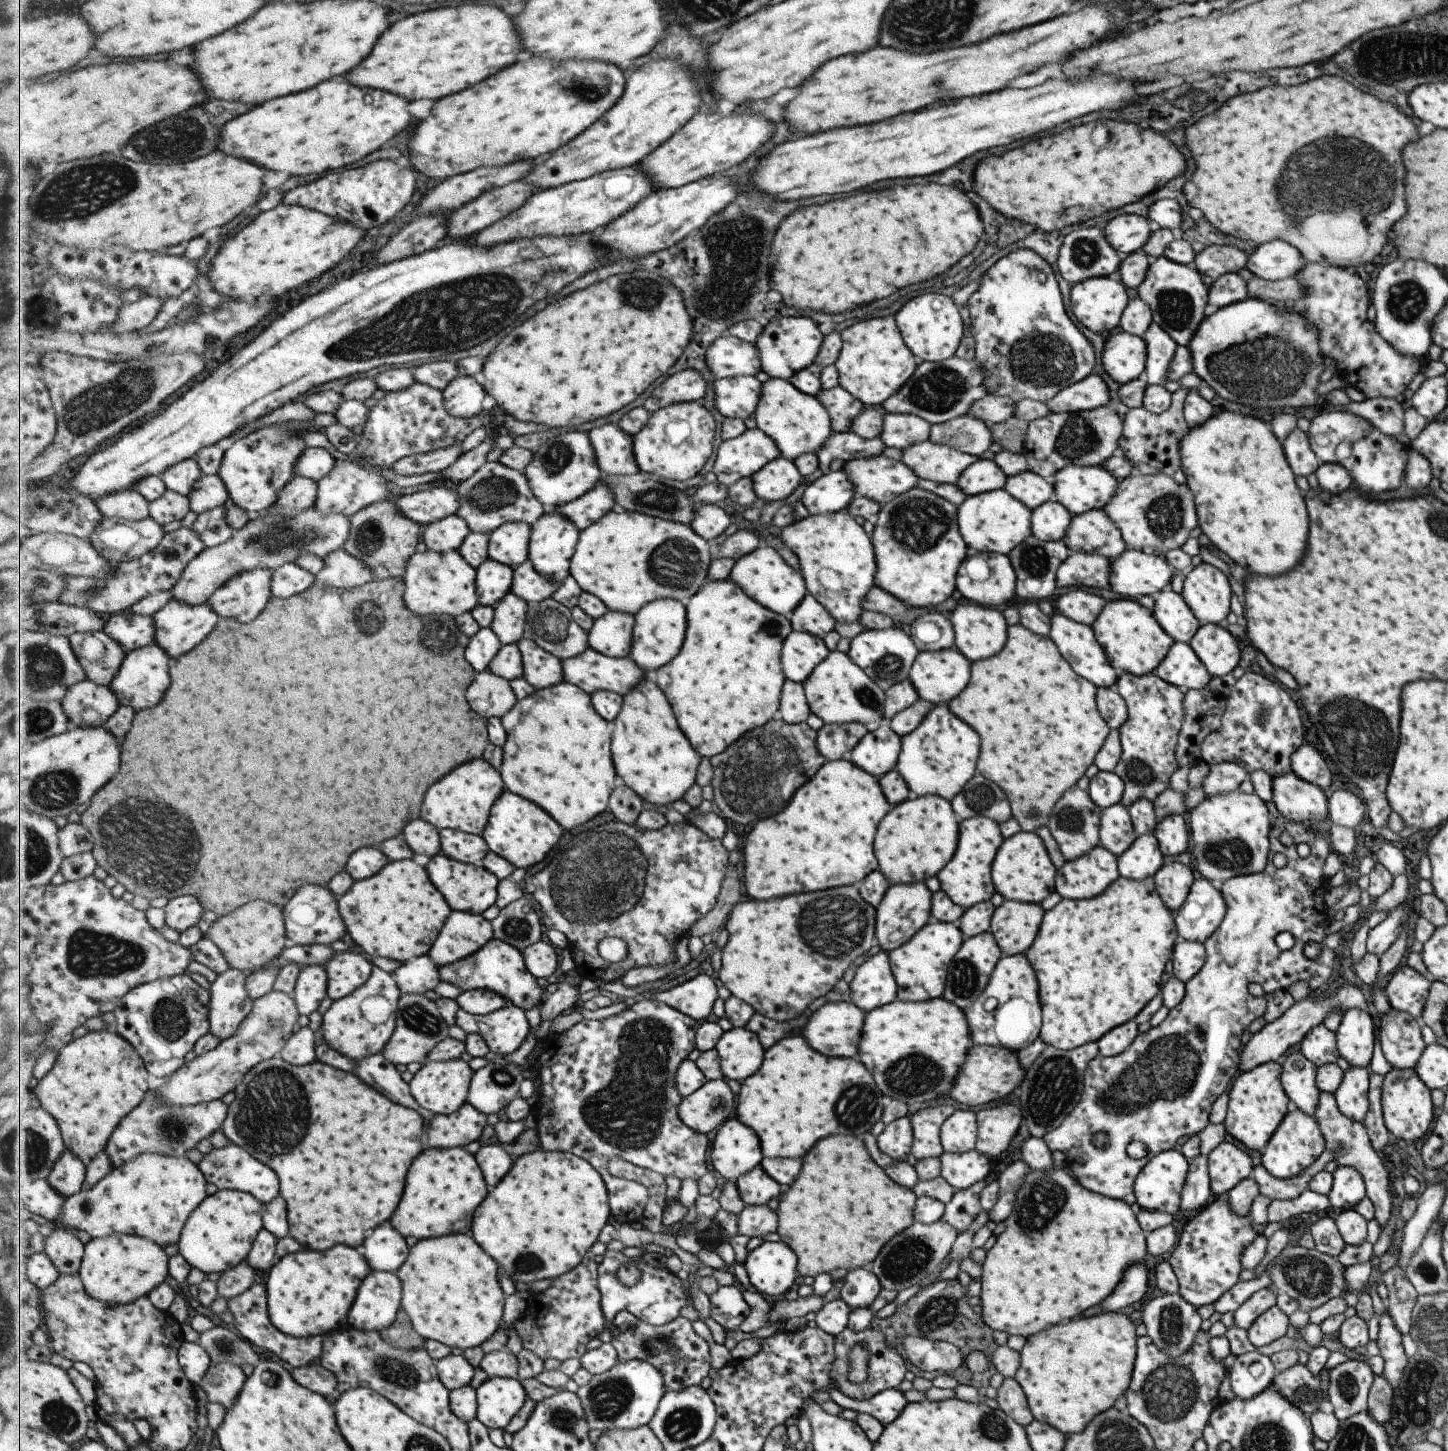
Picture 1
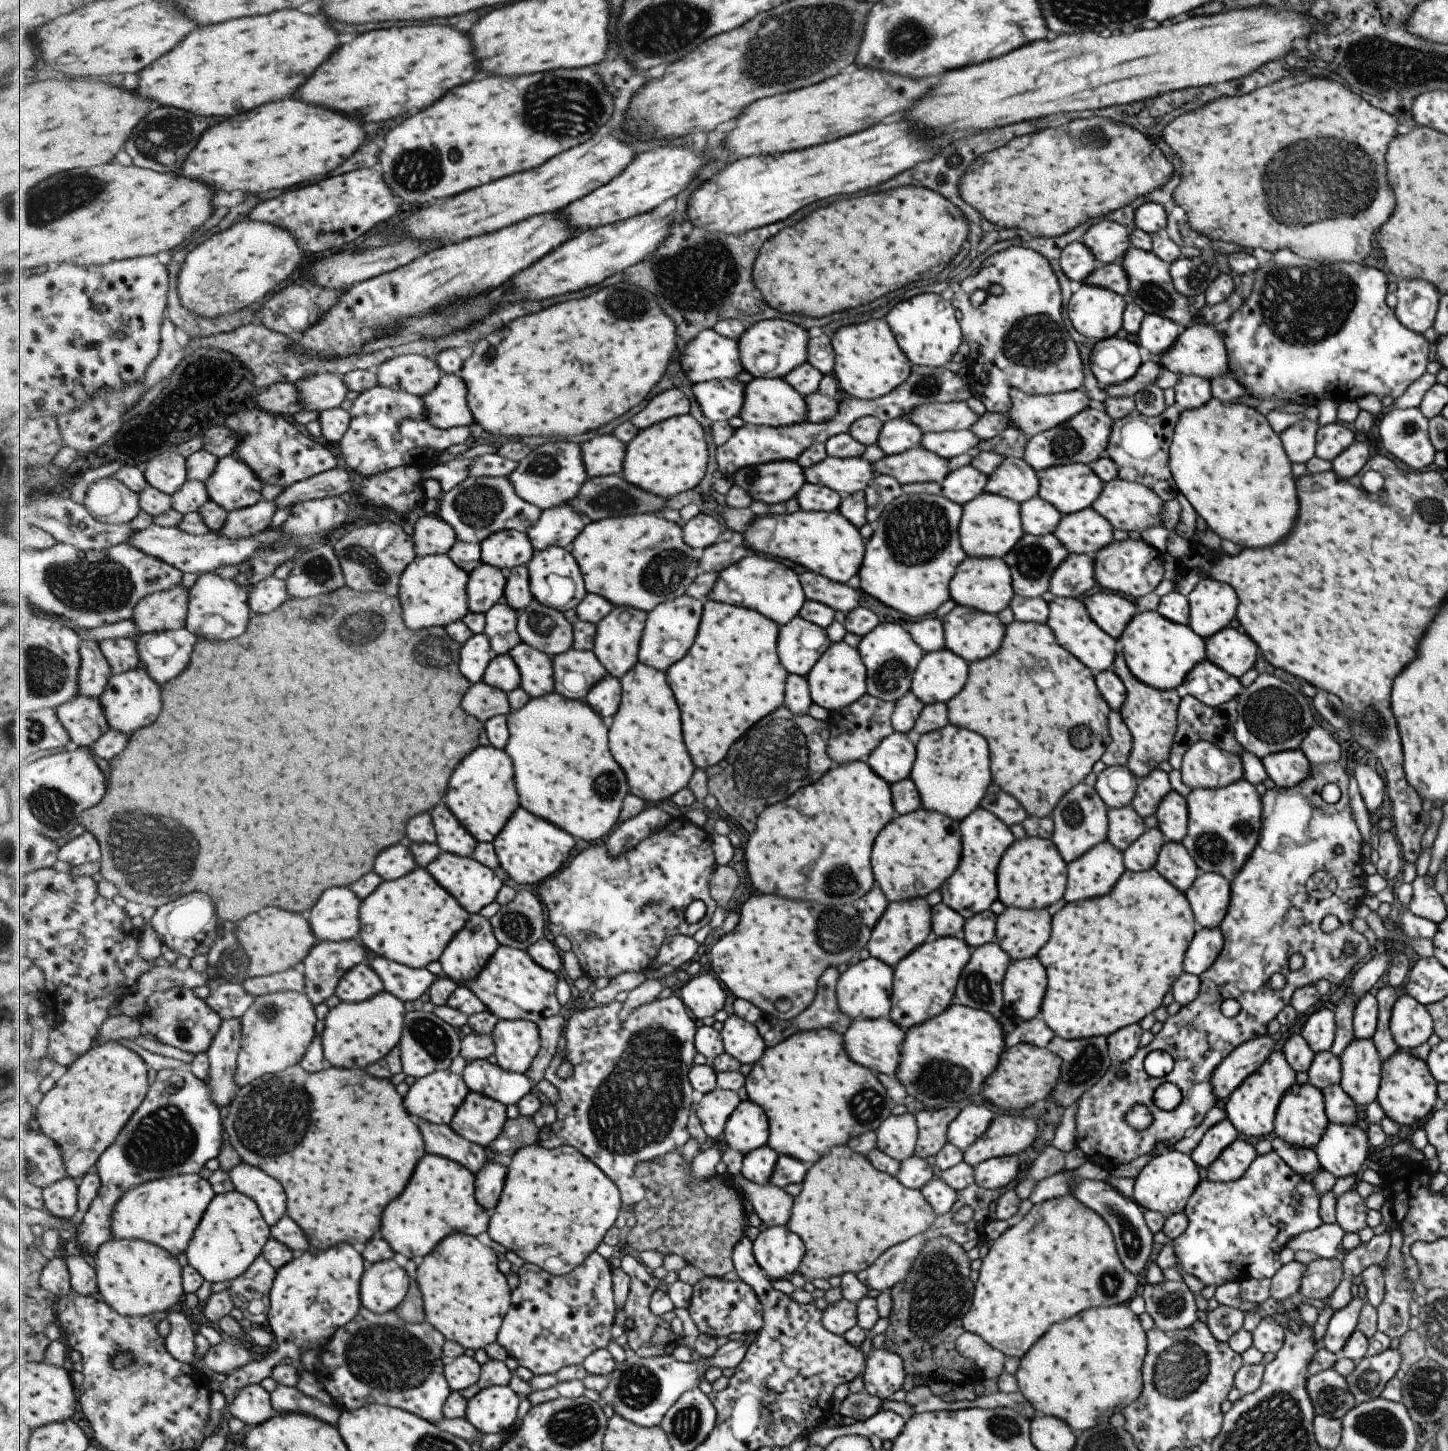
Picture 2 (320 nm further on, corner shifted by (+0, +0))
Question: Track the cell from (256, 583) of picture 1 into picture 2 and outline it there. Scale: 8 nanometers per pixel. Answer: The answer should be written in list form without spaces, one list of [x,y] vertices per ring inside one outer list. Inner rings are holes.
[[[207,573],[200,577],[190,589],[191,600],[187,627],[200,639],[231,640],[245,634],[253,618],[253,610],[249,606],[251,588],[237,584],[237,580],[220,578],[217,574]]]

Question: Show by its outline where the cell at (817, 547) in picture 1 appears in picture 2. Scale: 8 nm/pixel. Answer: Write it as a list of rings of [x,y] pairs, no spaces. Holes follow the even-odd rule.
[[[801,511],[785,515],[769,515],[757,517],[757,520],[747,528],[747,531],[742,534],[744,544],[750,550],[760,554],[769,554],[781,560],[789,560],[793,564],[798,564],[807,571],[820,574],[821,576],[837,583],[851,583],[854,581],[857,572],[859,571],[864,550],[865,541],[858,534],[858,529],[849,524],[839,512],[824,512],[824,511]]]

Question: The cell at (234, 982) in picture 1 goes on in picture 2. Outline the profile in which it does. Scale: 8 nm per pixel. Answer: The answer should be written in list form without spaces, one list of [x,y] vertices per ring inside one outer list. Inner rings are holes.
[[[224,1018],[221,1031],[217,1032],[216,1040],[209,1048],[208,1086],[220,1108],[229,1107],[241,1089],[237,1084],[236,1073],[243,1040],[242,1018]]]

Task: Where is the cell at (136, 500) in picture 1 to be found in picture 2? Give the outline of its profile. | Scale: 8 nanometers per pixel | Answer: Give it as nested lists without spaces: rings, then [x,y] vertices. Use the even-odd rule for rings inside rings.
[[[115,476],[91,483],[84,506],[95,519],[115,525],[128,524],[142,511],[140,494],[130,490]]]

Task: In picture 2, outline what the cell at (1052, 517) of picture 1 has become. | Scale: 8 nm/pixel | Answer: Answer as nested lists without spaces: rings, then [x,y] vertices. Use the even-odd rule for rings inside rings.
[[[1039,496],[1019,504],[1019,515],[1023,533],[1032,536],[1052,534],[1061,520],[1061,514],[1049,502]]]

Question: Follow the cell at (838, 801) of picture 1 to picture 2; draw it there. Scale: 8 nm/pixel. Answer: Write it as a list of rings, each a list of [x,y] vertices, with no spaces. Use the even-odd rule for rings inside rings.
[[[859,761],[834,765],[815,784],[803,786],[781,803],[767,808],[757,822],[756,832],[745,845],[745,865],[752,886],[765,895],[811,900],[825,906],[854,904],[875,885],[870,868],[870,849],[877,834],[896,816],[890,786]]]

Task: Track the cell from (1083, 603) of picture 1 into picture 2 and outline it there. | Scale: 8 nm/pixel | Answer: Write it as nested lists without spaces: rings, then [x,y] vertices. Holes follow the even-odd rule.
[[[1095,592],[1085,596],[1083,608],[1096,626],[1112,638],[1119,638],[1125,624],[1136,614],[1136,606],[1116,593]]]

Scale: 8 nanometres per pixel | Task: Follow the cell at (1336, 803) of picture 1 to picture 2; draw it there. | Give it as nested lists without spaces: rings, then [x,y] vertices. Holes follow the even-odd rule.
[[[1357,764],[1352,774],[1357,784],[1357,790],[1363,798],[1365,810],[1368,814],[1378,811],[1378,807],[1383,802],[1385,795],[1385,784],[1374,768],[1369,768],[1367,764]]]

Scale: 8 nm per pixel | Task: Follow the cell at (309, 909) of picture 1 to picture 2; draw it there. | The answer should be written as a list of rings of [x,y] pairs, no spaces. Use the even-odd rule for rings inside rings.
[[[351,888],[327,890],[309,914],[313,934],[323,942],[355,940],[361,931],[360,909],[361,899]]]

